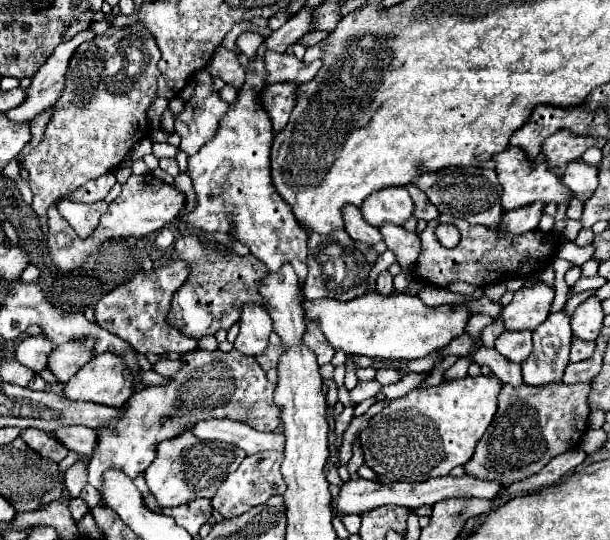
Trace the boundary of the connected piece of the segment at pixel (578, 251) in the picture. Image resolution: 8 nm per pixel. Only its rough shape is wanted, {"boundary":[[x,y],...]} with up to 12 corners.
{"boundary":[[563,242],[557,256],[581,266],[593,256],[593,244]]}

